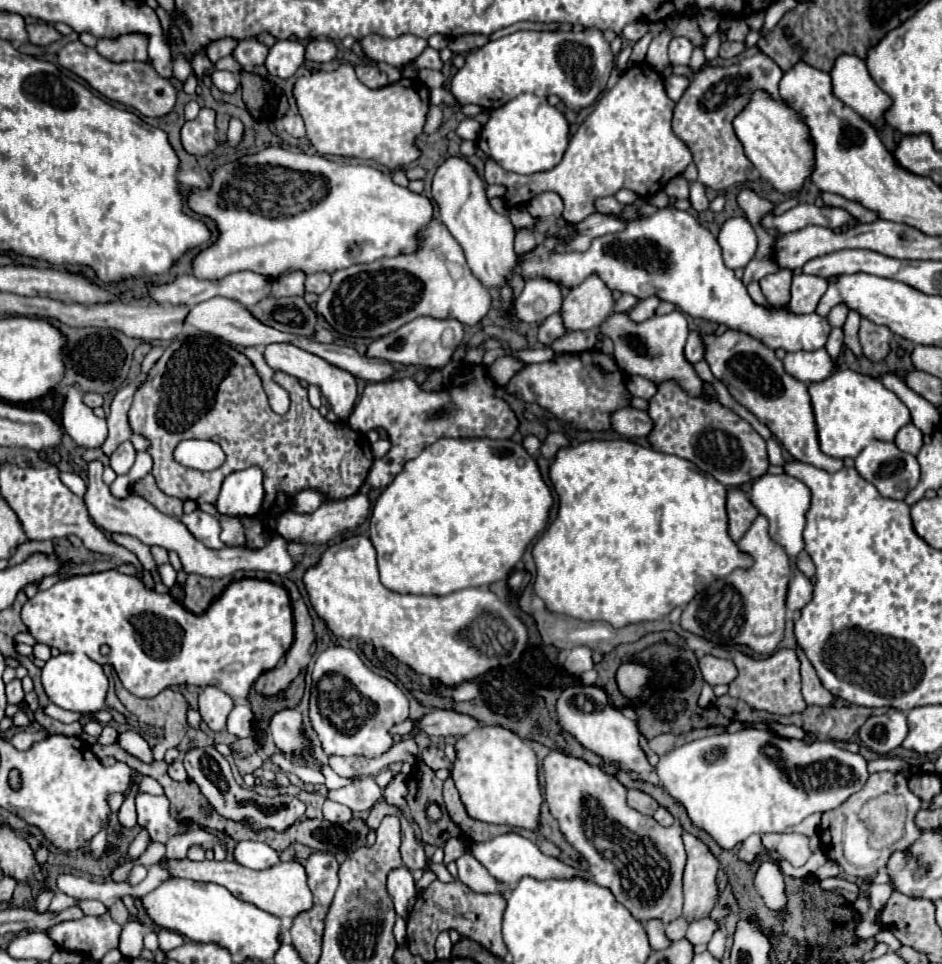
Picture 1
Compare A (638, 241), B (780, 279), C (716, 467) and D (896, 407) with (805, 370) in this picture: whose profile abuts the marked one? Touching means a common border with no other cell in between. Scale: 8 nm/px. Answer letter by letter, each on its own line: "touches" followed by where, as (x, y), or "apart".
A: touches (805, 349)
B: apart
C: apart
D: touches (820, 381)

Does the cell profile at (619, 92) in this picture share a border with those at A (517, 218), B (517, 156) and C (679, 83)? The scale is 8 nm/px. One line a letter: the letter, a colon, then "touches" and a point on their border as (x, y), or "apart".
A: touches (517, 206)
B: touches (530, 173)
C: touches (667, 92)

